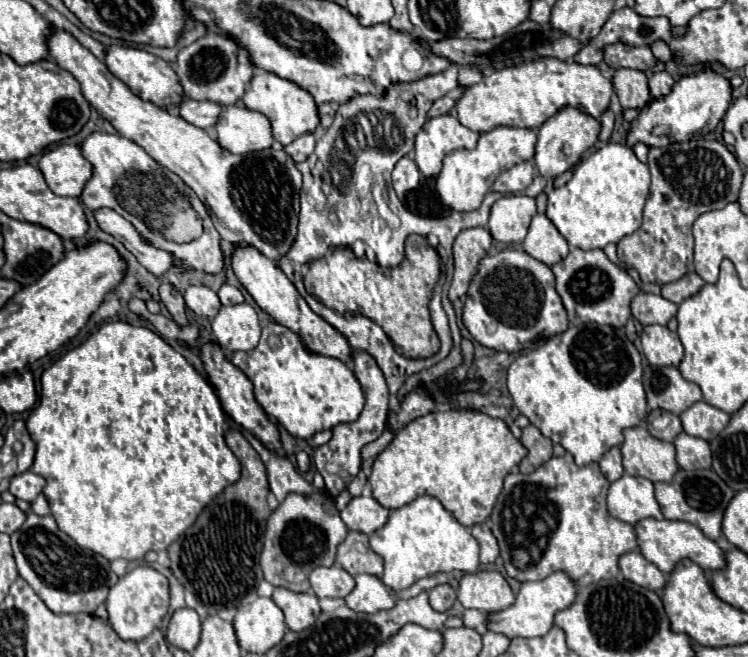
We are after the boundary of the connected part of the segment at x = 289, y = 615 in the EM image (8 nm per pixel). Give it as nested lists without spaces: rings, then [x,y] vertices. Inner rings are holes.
[[[276,588],[272,600],[280,606],[286,616],[286,626],[294,632],[302,632],[304,628],[312,626],[320,616],[318,598],[310,592],[296,594],[286,588]]]

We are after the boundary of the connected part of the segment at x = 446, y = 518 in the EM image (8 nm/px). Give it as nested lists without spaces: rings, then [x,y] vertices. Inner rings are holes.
[[[420,496],[398,510],[390,510],[388,522],[370,536],[370,548],[384,558],[382,582],[394,592],[406,590],[416,580],[438,572],[476,572],[480,566],[480,546],[476,538],[432,496]]]

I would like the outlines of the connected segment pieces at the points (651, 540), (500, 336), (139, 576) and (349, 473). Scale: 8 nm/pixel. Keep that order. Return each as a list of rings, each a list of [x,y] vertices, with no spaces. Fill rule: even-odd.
[[[644,518],[634,528],[636,528],[636,538],[638,538],[638,544],[640,544],[642,556],[648,562],[654,562],[664,574],[672,572],[672,568],[680,560],[686,560],[686,558],[692,560],[692,562],[696,562],[704,570],[720,570],[726,564],[726,552],[714,540],[708,540],[700,532],[700,528],[696,528],[694,524],[680,522],[680,520],[654,520],[654,518]]]
[[[514,248],[486,256],[466,294],[462,320],[472,338],[492,350],[522,352],[530,342],[560,334],[568,328],[568,316],[554,288],[552,270]]]
[[[136,566],[110,588],[106,610],[114,632],[122,636],[122,640],[144,640],[168,614],[168,580],[152,566]]]
[[[354,352],[354,360],[352,360],[352,368],[354,368],[354,374],[362,386],[365,394],[365,405],[360,418],[356,422],[350,422],[350,424],[338,424],[334,430],[332,430],[332,438],[330,442],[326,442],[324,446],[318,446],[312,454],[312,460],[318,468],[318,472],[324,476],[324,482],[326,482],[326,490],[330,494],[338,492],[338,488],[344,488],[352,482],[352,478],[358,474],[360,470],[360,464],[362,464],[362,456],[360,456],[360,450],[374,442],[386,428],[386,420],[388,420],[388,388],[386,388],[386,380],[384,380],[384,374],[380,372],[378,364],[374,362],[374,358],[366,352]]]

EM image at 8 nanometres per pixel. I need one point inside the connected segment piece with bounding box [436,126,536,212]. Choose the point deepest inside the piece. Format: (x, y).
(467, 176)

